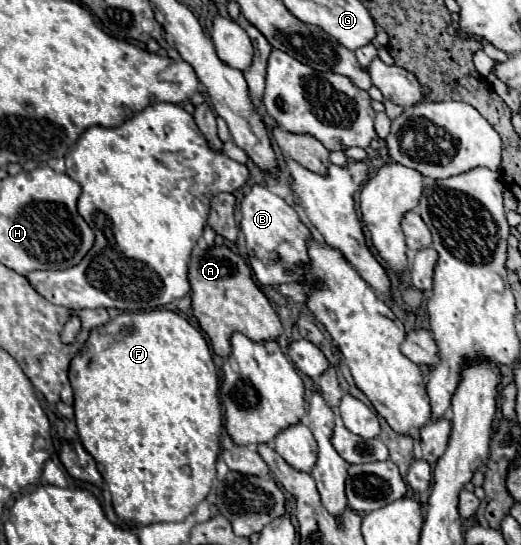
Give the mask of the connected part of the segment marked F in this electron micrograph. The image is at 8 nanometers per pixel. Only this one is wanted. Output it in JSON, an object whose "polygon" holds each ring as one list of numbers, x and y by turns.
{"polygon":[[154,309,142,313,122,313,116,319,108,321,106,325,94,329,88,341,82,345,80,353,70,363,70,383,74,389,74,413,76,413,76,427,84,449,94,457,100,465,100,473,112,493,112,505,120,521,136,521,140,525,162,523,162,521,184,521,194,509,204,501,208,491,212,489,216,477,216,459,220,453,220,433,222,433,222,409,218,401,218,375,216,367,208,349,206,339,198,329,194,329,184,317,168,309]]}

